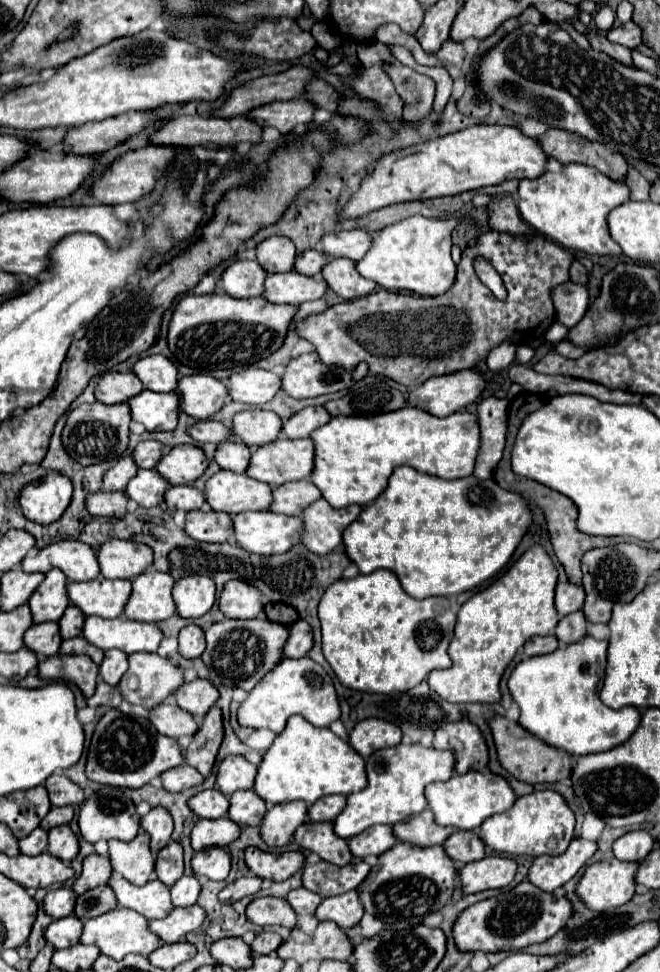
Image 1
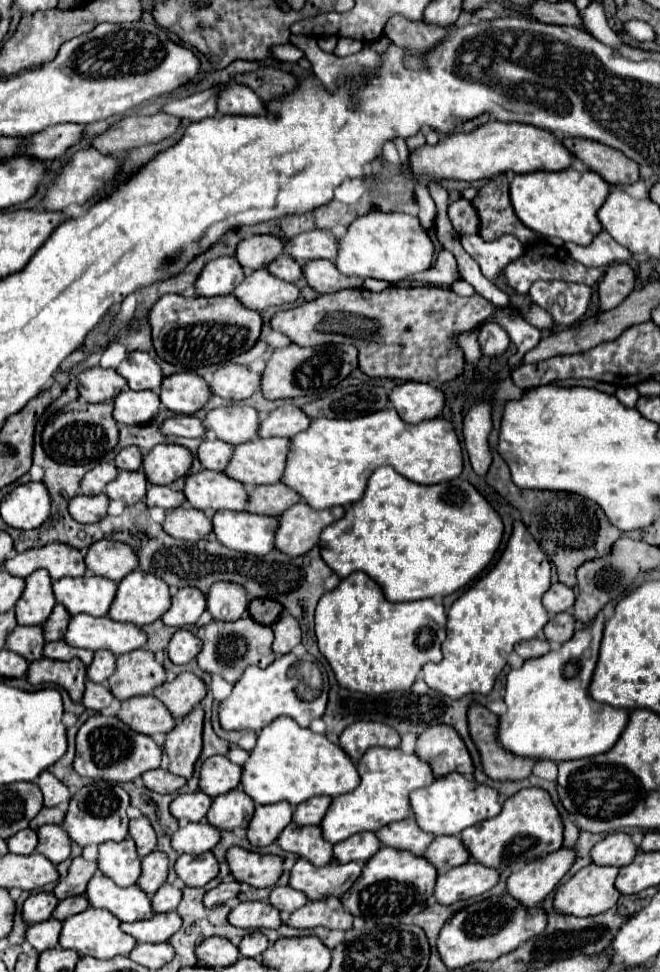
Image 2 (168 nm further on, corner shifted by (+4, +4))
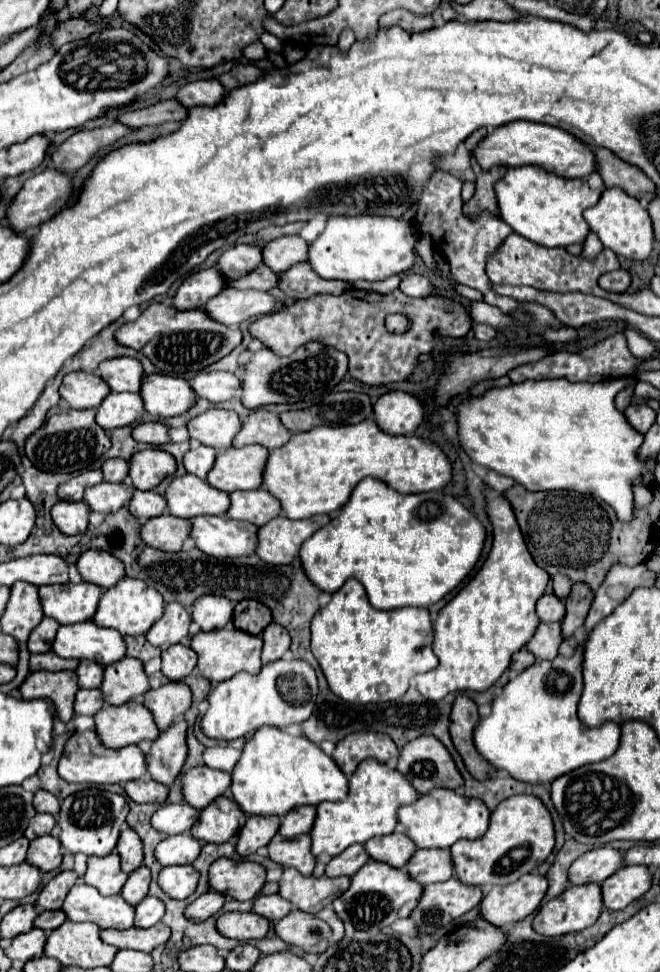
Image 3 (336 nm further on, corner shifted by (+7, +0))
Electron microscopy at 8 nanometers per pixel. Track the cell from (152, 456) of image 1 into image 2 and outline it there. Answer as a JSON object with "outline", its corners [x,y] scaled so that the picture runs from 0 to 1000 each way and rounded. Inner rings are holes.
{"outline":[[[192,459],[192,461],[186,461],[177,469],[174,469],[174,479],[180,481],[180,484],[211,484],[214,481],[214,475],[217,475],[217,471],[214,471],[214,467],[211,467],[211,461],[208,459]]]}

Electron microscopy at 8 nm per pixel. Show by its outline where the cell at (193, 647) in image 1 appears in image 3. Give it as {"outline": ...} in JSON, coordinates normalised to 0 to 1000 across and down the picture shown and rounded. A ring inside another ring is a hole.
{"outline":[[[282,663],[258,665],[245,671],[245,691],[255,700],[282,698],[297,685],[297,671]]]}

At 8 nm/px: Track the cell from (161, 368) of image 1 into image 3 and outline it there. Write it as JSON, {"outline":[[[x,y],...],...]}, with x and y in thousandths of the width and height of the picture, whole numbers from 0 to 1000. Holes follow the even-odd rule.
{"outline":[[[185,366],[152,374],[152,387],[176,403],[212,403],[212,393],[218,389],[218,379],[209,368]]]}

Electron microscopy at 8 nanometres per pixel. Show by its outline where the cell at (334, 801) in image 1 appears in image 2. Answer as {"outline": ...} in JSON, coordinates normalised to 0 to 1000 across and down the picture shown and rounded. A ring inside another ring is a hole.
{"outline":[[[477,819],[453,829],[447,829],[444,835],[444,846],[450,850],[468,850],[468,848],[483,848],[489,844],[489,837],[495,835],[502,827],[498,819]]]}

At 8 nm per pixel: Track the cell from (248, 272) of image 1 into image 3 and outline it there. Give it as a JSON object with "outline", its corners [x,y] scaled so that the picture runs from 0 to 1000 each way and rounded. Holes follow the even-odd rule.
{"outline":[[[312,276],[300,278],[291,284],[285,284],[276,294],[270,296],[264,305],[264,317],[306,317],[318,307],[333,302],[342,296],[342,288],[327,276]]]}

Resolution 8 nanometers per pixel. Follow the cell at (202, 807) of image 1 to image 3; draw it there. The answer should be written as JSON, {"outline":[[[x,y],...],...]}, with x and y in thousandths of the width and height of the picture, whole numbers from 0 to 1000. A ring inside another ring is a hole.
{"outline":[[[282,825],[273,827],[245,827],[230,840],[230,850],[252,860],[288,856],[294,846],[300,844],[300,833]]]}

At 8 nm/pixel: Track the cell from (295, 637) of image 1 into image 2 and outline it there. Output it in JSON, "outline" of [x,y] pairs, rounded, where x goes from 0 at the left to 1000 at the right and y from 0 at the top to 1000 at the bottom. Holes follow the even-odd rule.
{"outline":[[[429,632],[429,634],[414,642],[414,650],[417,650],[414,671],[417,671],[420,675],[429,675],[429,673],[441,671],[444,665],[450,665],[450,663],[456,660],[453,640],[447,640],[447,636],[441,636],[438,632]]]}

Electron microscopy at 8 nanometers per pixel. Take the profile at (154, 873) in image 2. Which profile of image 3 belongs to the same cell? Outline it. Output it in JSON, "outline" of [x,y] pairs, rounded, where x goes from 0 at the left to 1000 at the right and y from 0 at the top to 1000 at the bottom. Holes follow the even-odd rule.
{"outline":[[[224,891],[206,893],[206,895],[194,901],[194,907],[188,909],[185,924],[188,924],[194,930],[200,930],[200,932],[212,930],[215,924],[221,924],[221,920],[224,920],[227,905],[230,905],[230,899],[227,899]]]}

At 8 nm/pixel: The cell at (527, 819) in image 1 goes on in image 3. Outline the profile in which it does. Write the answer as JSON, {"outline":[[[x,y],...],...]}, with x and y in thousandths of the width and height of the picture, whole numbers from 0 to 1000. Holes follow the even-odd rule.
{"outline":[[[806,817],[773,819],[745,835],[739,856],[721,864],[697,864],[682,872],[694,905],[721,912],[782,907],[791,899],[812,895],[839,874],[836,840],[818,821]]]}

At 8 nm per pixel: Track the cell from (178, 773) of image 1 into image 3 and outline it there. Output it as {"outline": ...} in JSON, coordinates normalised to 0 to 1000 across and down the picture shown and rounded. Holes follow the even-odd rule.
{"outline":[[[221,800],[221,802],[203,802],[203,805],[191,805],[188,809],[191,817],[203,823],[203,825],[236,825],[236,827],[248,827],[255,821],[255,809]]]}

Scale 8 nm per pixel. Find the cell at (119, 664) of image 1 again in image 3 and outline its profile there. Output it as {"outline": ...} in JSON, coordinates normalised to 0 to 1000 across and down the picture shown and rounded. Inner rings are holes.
{"outline":[[[121,679],[115,693],[118,693],[121,708],[152,708],[155,698],[158,698],[158,685],[152,685],[148,681]]]}

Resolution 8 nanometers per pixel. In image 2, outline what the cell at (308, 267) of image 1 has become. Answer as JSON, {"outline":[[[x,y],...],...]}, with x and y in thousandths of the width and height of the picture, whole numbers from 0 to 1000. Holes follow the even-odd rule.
{"outline":[[[423,261],[423,265],[417,265],[417,270],[411,270],[411,274],[405,274],[405,278],[408,278],[408,282],[414,282],[417,286],[432,288],[432,290],[447,290],[459,284],[459,276],[435,261]]]}

